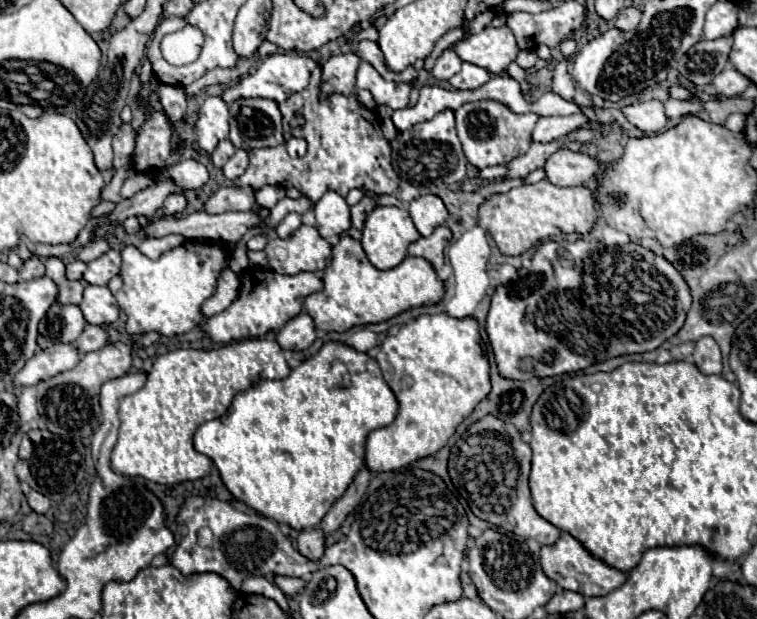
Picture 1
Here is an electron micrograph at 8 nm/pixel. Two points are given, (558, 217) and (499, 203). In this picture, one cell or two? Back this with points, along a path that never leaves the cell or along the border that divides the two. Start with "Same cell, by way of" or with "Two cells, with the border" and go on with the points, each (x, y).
Same cell, by way of (528, 211)

